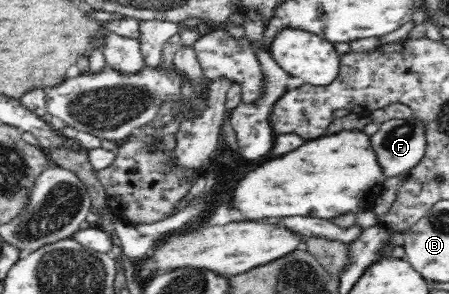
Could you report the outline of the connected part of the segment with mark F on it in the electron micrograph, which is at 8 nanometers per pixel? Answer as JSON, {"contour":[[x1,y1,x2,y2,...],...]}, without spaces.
{"contour":[[414,116,387,119,372,136,387,178,404,175,425,156,426,123]]}

